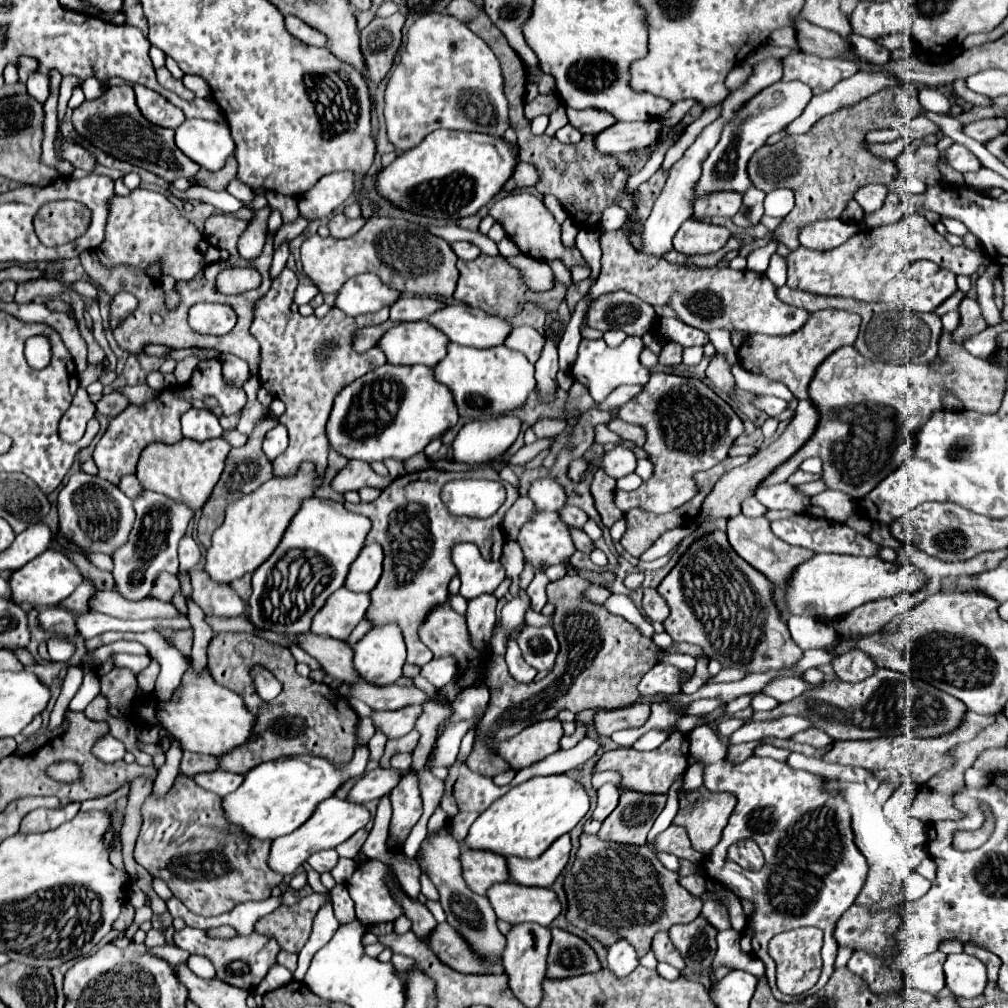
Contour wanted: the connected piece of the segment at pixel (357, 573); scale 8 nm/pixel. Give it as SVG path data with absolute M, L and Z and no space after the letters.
M368 545L360 551L360 555L350 565L348 577L346 577L346 589L354 593L368 593L378 583L378 575L382 573L382 547L380 545Z

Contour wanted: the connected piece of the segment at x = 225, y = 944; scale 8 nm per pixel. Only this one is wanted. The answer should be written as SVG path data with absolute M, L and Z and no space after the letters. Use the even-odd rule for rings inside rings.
M184 927L182 931L174 933L174 943L180 949L186 949L192 955L204 955L212 961L214 969L216 969L216 977L234 985L234 987L242 987L242 989L254 989L266 975L268 967L276 961L276 955L280 953L280 947L276 945L274 939L270 937L262 937L258 933L250 935L250 937L232 937L232 939L214 939L208 935L208 931L204 929L194 929L194 927Z

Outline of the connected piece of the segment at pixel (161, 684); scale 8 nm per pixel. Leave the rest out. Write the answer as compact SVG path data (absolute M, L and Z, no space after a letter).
M146 631L146 633L102 633L90 641L86 641L86 649L96 649L104 643L112 643L118 639L132 639L143 644L150 657L154 657L160 663L160 675L156 679L156 691L154 695L158 699L166 699L170 697L170 693L178 687L178 681L182 677L182 673L186 671L186 657L174 649L172 645L168 645L156 631Z

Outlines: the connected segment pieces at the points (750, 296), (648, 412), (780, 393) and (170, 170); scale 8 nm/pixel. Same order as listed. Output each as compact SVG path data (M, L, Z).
M606 231L600 235L602 245L602 271L598 281L592 285L590 295L598 297L608 291L628 291L650 305L670 305L676 315L690 327L700 331L710 331L724 327L732 331L734 327L748 333L764 335L790 335L806 325L810 313L804 309L782 303L776 297L776 285L764 275L754 271L734 271L734 269L698 269L688 271L680 265L672 265L666 259L654 261L652 257L640 257L636 249L620 231Z
M662 371L650 373L644 389L620 407L618 419L640 425L646 431L644 451L654 465L654 475L636 491L616 491L616 505L622 513L630 509L668 513L680 507L697 493L694 473L710 469L726 459L734 441L744 433L742 419L708 383Z
M738 363L732 367L732 375L736 379L736 385L744 391L750 391L750 393L766 393L766 395L776 395L776 397L782 397L784 401L792 401L794 395L784 387L784 385L778 385L774 381L766 381L764 377L752 377L750 373L746 373Z
M130 85L110 87L100 99L84 101L72 115L74 129L80 137L90 141L94 147L102 149L106 155L112 155L120 161L132 163L136 167L144 167L146 171L174 181L178 177L194 177L200 169L198 163L190 161L174 143L174 131L152 125L138 109L134 99L134 89Z

